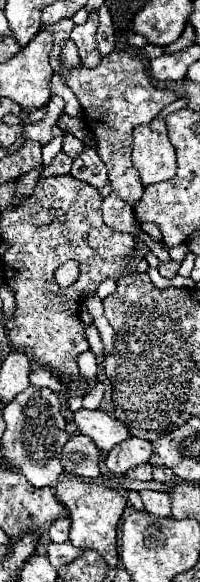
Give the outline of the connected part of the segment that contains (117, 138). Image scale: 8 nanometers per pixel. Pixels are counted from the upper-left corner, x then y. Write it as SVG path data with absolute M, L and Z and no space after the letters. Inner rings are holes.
M69 18L43 26L55 38L55 46L51 50L51 66L57 74L63 76L65 84L77 96L83 108L83 120L89 124L89 130L97 142L95 150L99 158L105 162L109 172L109 182L113 192L117 192L125 202L135 206L143 196L143 184L137 176L137 170L131 162L131 148L133 148L133 128L137 124L149 124L167 104L175 102L177 96L169 88L159 88L153 78L149 78L149 64L143 58L129 54L127 50L113 50L101 58L95 68L85 68L83 64L75 68L65 68L61 62L63 44L69 40L69 32L73 22Z

